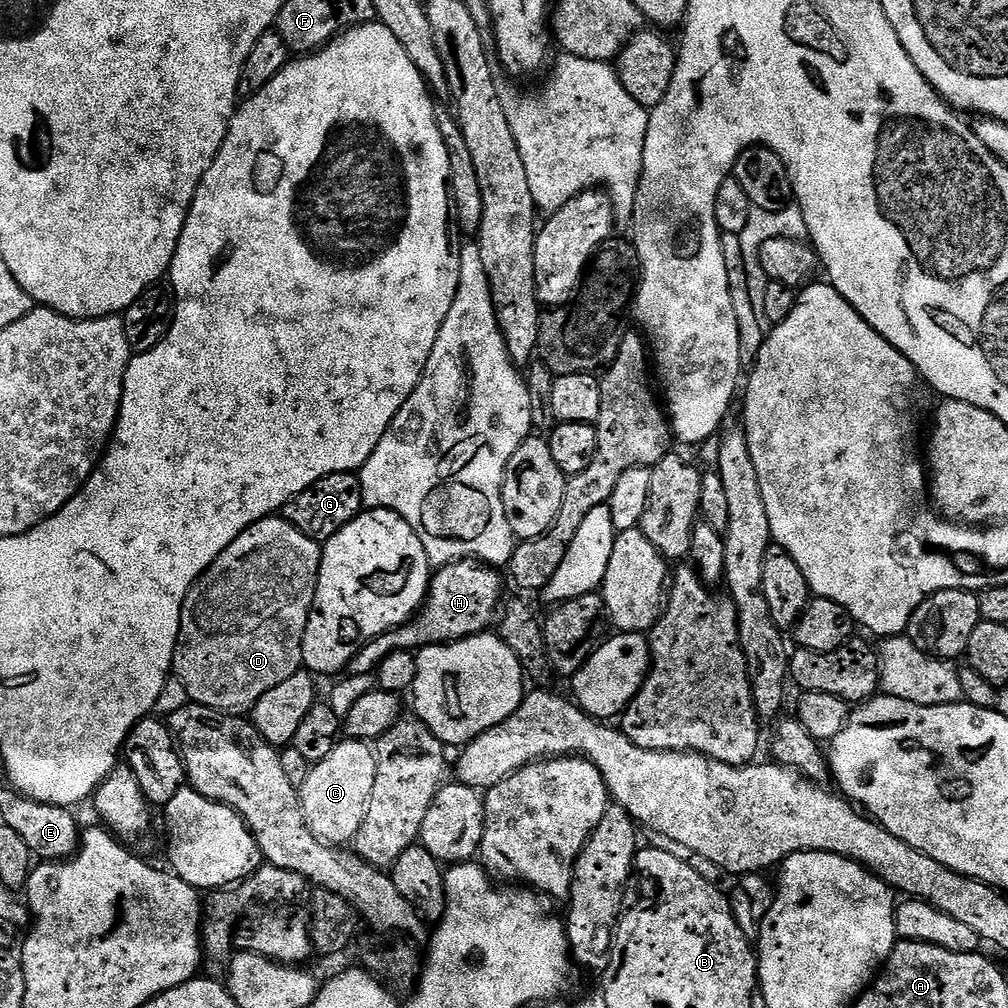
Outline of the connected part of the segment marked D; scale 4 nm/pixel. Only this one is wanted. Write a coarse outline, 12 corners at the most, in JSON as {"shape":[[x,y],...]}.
{"shape":[[251,524],[188,591],[174,675],[232,716],[304,668],[321,541]]}

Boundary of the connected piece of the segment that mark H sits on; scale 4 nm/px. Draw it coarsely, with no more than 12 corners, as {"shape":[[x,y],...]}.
{"shape":[[456,560],[431,577],[420,611],[352,660],[372,676],[403,648],[481,635],[497,619],[504,580]]}

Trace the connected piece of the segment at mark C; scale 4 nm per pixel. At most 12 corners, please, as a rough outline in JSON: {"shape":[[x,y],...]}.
{"shape":[[341,739],[298,790],[312,835],[355,841],[376,753]]}

